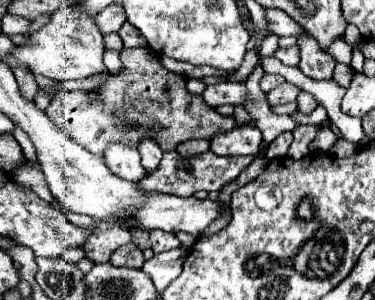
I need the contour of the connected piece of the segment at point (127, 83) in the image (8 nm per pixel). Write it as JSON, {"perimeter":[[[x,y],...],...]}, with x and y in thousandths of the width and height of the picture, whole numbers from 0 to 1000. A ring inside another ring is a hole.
{"perimeter":[[[352,160],[352,167],[325,167],[320,180],[325,193],[325,213],[331,213],[331,233],[293,253],[288,273],[261,293],[261,327],[251,340],[240,340],[240,327],[229,313],[187,313],[187,307],[160,307],[139,327],[123,380],[176,440],[187,447],[208,480],[219,480],[224,493],[235,493],[240,507],[251,513],[272,513],[283,480],[293,473],[331,473],[341,487],[363,487],[368,460],[384,447],[384,433],[395,433],[395,447],[427,480],[432,500],[459,500],[469,493],[475,480],[496,473],[496,467],[512,467],[512,460],[571,460],[571,447],[603,447],[613,433],[624,433],[629,413],[629,393],[624,387],[592,387],[581,380],[571,360],[549,353],[549,340],[539,333],[539,320],[517,320],[496,300],[496,260],[464,247],[464,240],[448,240],[437,220],[427,220],[421,207],[421,187],[400,167],[400,160]],[[336,373],[347,400],[373,400],[384,433],[368,433],[368,440],[325,440],[315,433],[320,420],[320,380]]]}

